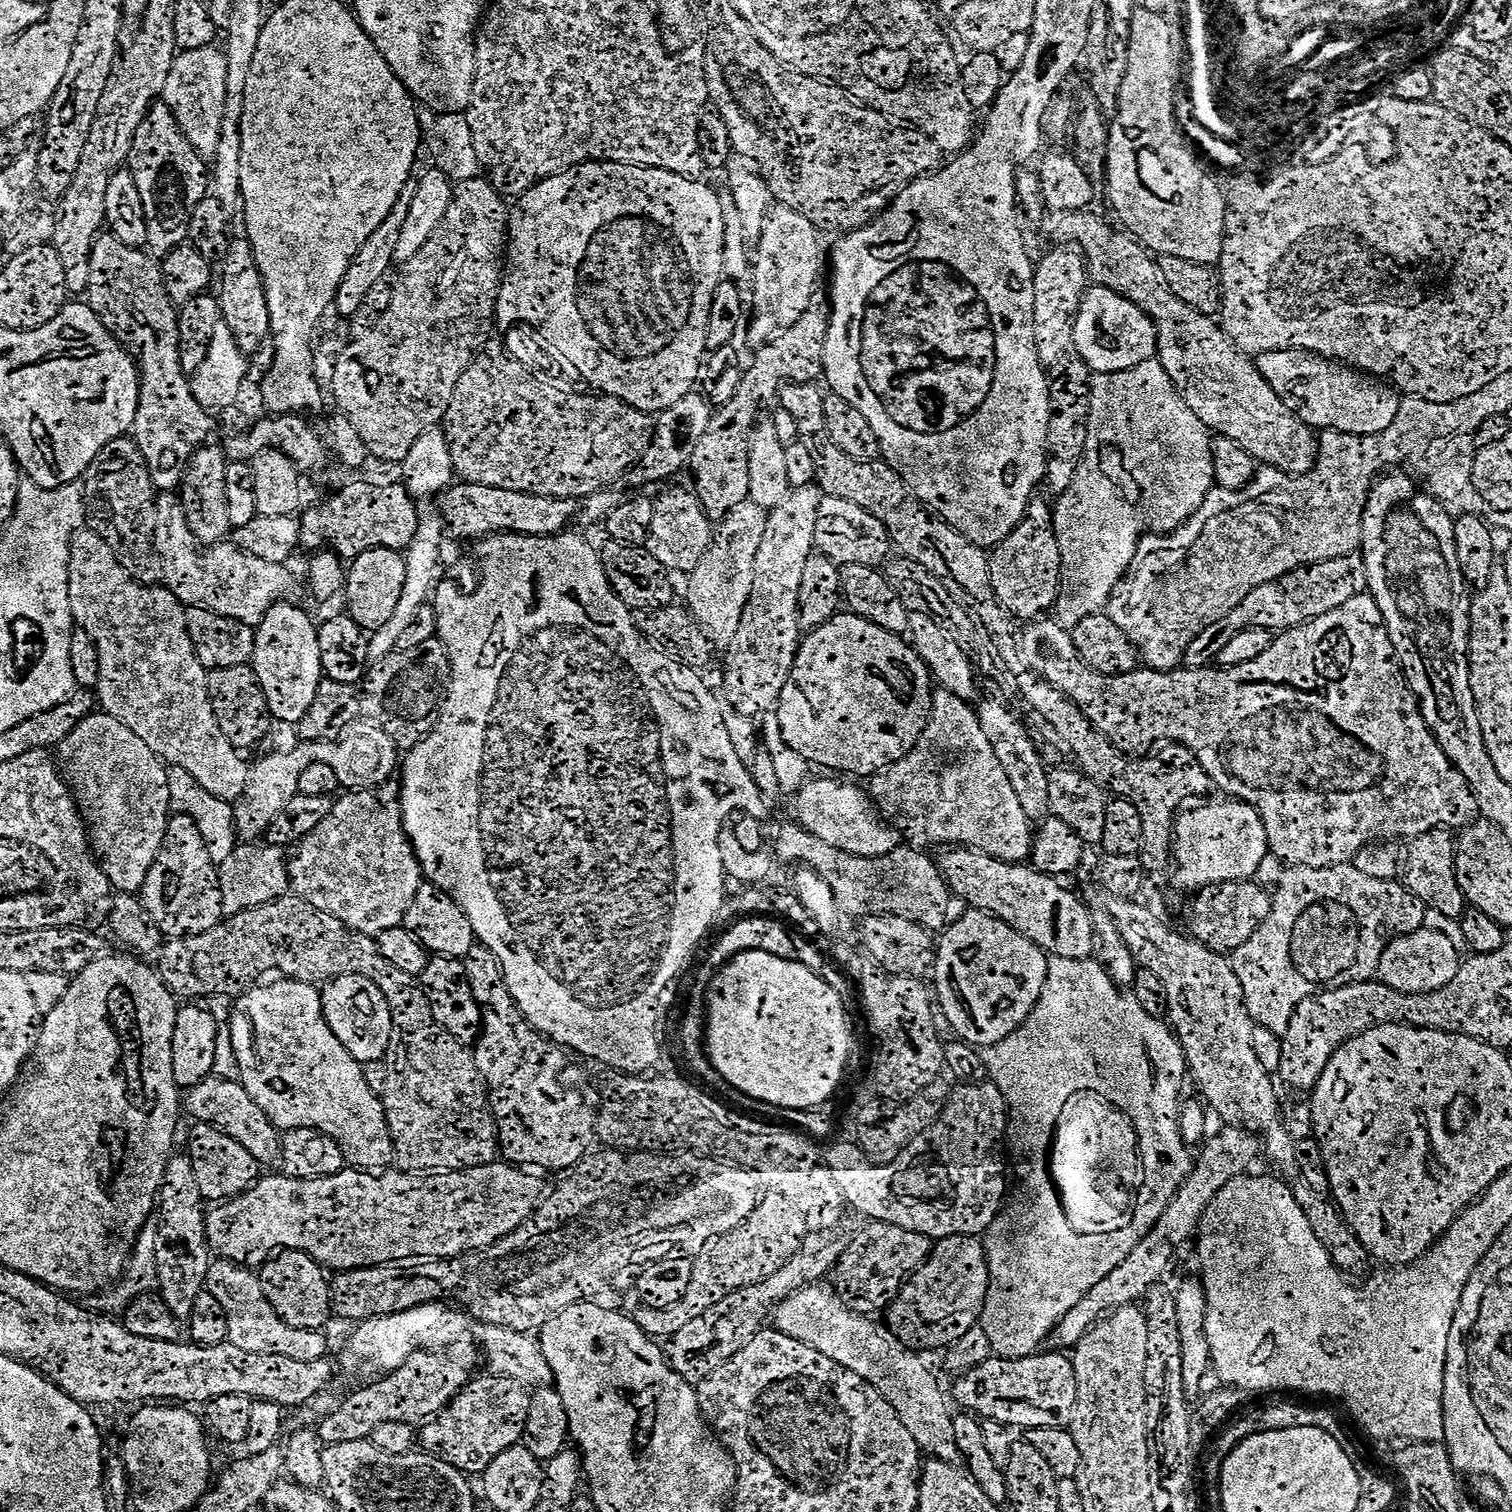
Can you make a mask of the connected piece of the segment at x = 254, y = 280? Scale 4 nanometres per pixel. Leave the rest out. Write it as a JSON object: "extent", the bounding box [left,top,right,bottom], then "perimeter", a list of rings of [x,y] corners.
{"extent":[218,234,272,358],"perimeter":[[[240,234],[232,241],[228,247],[226,258],[222,261],[224,273],[219,273],[218,299],[220,309],[224,315],[224,324],[230,326],[230,334],[234,334],[234,342],[244,351],[245,356],[252,358],[254,354],[263,346],[269,343],[272,336],[272,323],[270,322],[270,306],[266,302],[266,290],[264,289],[264,279],[256,265],[254,250],[250,246],[247,235]]]}

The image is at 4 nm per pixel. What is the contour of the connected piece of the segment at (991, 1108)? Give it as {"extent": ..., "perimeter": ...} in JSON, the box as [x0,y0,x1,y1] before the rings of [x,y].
{"extent":[888,1082,1010,1242],"perimeter":[[[991,1082],[960,1086],[955,1090],[957,1092],[942,1108],[936,1123],[908,1145],[911,1152],[928,1152],[928,1156],[924,1156],[924,1164],[920,1164],[916,1172],[908,1172],[904,1180],[896,1180],[900,1212],[896,1212],[896,1208],[888,1208],[888,1216],[892,1216],[892,1220],[900,1220],[900,1228],[928,1236],[934,1242],[955,1236],[983,1237],[1005,1211],[1004,1199],[1008,1196],[1010,1168],[1004,1165],[1004,1139],[1008,1136],[1010,1109],[1006,1098]]]}

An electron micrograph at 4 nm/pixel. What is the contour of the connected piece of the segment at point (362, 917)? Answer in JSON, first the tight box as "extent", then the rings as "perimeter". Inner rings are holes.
{"extent":[290,782,422,938],"perimeter":[[[389,782],[375,790],[352,790],[341,795],[336,802],[333,808],[331,805],[324,821],[299,845],[300,853],[290,864],[290,888],[311,908],[338,918],[338,922],[348,927],[349,933],[361,932],[361,937],[379,938],[383,932],[403,925],[406,910],[410,910],[422,887],[420,859],[416,857],[404,829],[400,784]]]}

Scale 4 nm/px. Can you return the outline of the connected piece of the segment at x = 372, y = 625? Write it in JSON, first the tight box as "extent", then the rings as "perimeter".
{"extent":[346,548,407,634],"perimeter":[[[385,548],[370,550],[351,561],[346,572],[346,612],[365,633],[373,634],[379,628],[386,627],[392,619],[397,619],[398,598],[402,598],[402,590],[406,586],[407,569],[407,559],[401,553]]]}

